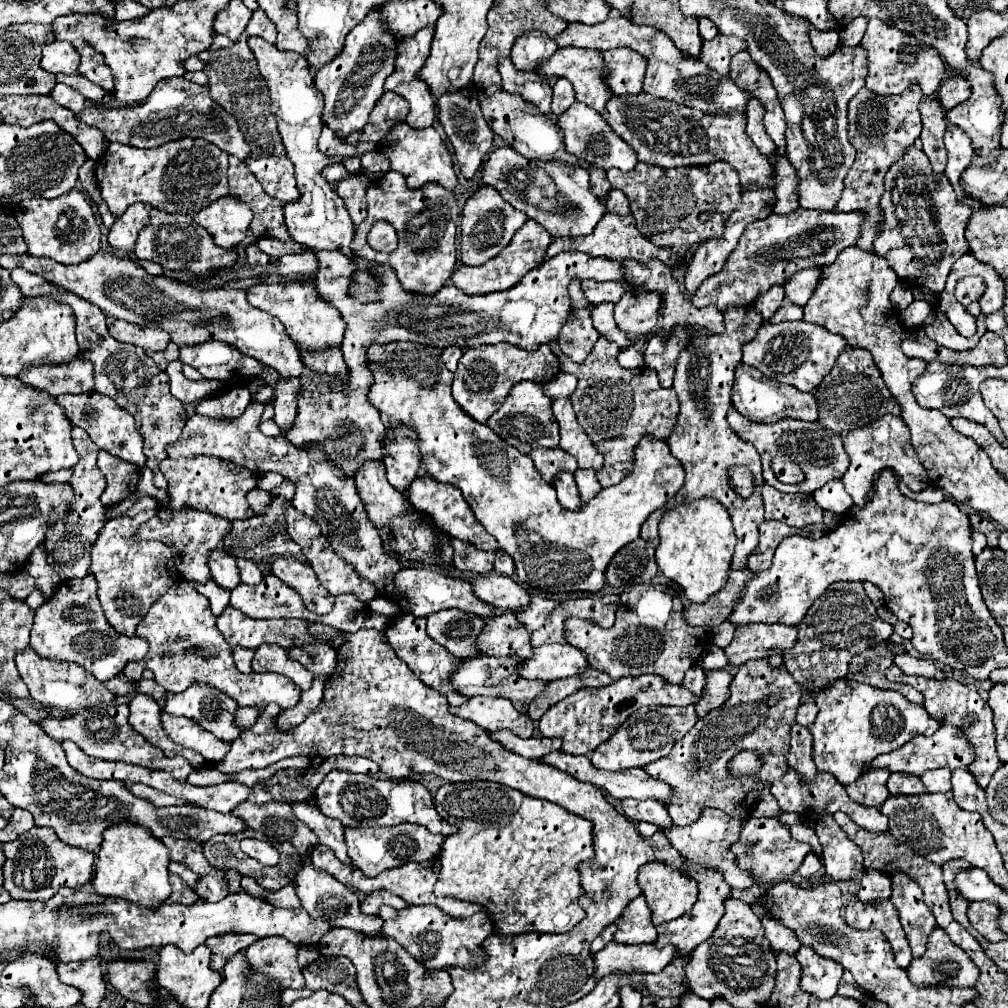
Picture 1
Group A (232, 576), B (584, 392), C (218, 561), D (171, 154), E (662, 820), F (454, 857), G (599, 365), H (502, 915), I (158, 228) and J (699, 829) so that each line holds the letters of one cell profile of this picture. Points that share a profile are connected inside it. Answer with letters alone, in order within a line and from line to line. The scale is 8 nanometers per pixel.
A C
B G
D
E
F H
I
J

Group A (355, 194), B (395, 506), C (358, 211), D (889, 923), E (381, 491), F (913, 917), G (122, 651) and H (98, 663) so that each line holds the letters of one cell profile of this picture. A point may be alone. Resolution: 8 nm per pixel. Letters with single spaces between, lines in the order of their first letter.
A C
B E
D
F
G H

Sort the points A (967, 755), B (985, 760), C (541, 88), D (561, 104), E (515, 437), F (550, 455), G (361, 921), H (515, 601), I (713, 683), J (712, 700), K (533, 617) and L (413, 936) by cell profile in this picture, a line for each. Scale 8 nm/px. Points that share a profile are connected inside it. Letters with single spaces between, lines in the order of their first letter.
A
B
C
D
E
F
G
H
I J
K
L

